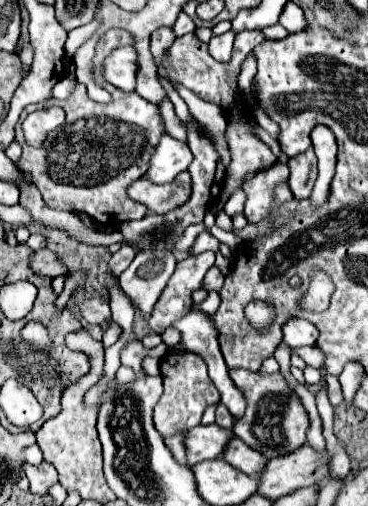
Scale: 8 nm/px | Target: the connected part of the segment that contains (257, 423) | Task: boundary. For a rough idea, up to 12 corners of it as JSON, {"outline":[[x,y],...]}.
{"outline":[[230,370],[246,398],[232,428],[268,460],[306,442],[282,374]]}

